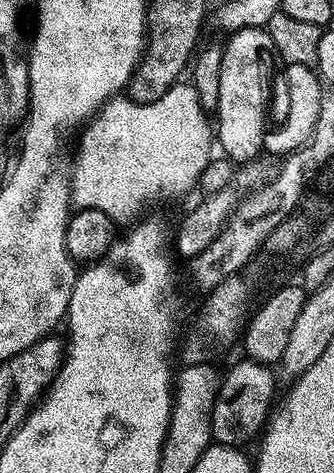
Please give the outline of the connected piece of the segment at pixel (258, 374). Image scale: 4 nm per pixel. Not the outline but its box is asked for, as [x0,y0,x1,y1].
[212,361,277,448]

